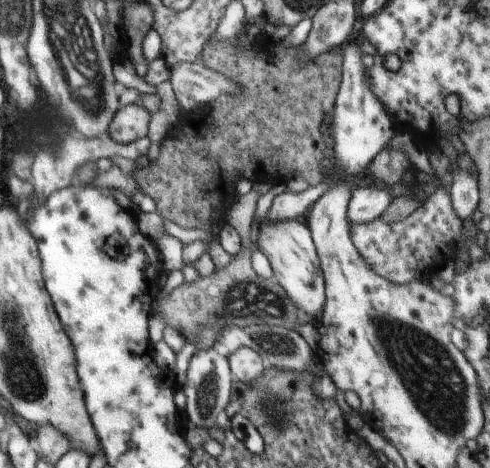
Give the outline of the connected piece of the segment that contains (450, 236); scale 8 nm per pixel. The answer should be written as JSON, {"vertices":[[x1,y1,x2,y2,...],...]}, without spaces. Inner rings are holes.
{"vertices":[[443,185,423,205,418,206,403,221,389,225,378,218,369,223,351,224,350,228,352,242,374,272,387,278,394,284,408,284,408,282,414,279,422,280,431,278,443,266,446,266,449,260,456,259,456,253,458,251,456,236,462,232,463,224,460,217,455,213,450,195,447,194]]}

